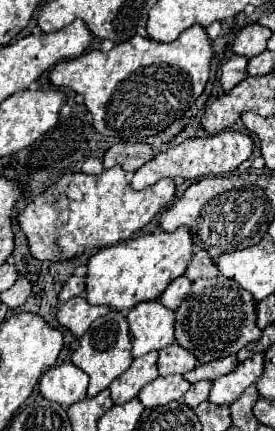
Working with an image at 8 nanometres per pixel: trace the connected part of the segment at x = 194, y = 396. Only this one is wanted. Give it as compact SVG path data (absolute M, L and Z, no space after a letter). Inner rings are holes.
M200 380L200 382L192 384L192 386L188 388L188 392L184 394L184 404L188 404L190 408L196 408L200 402L208 400L210 386L212 386L210 380Z

